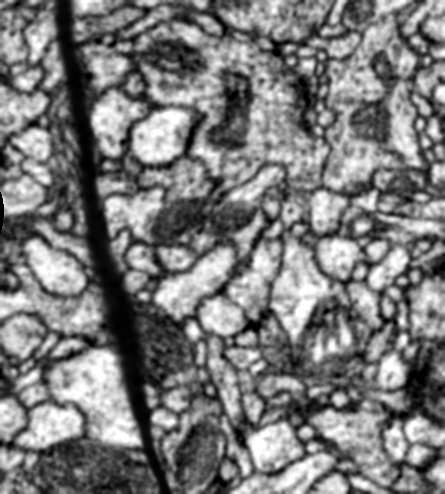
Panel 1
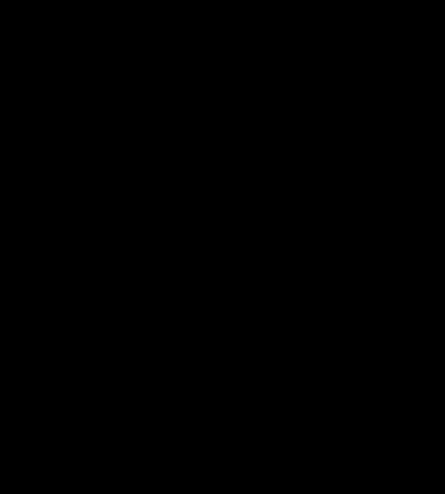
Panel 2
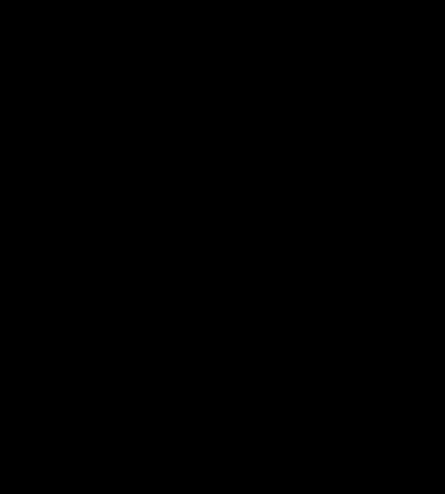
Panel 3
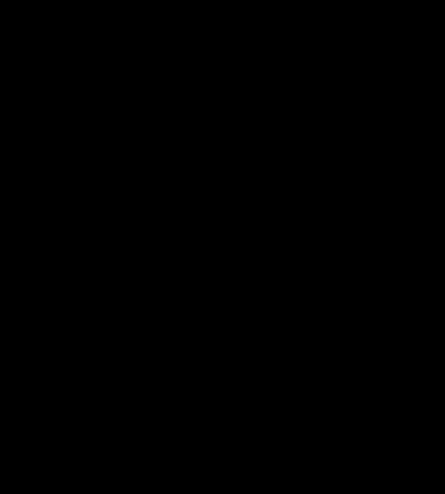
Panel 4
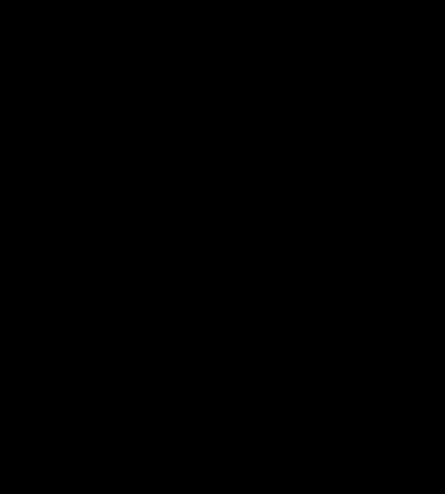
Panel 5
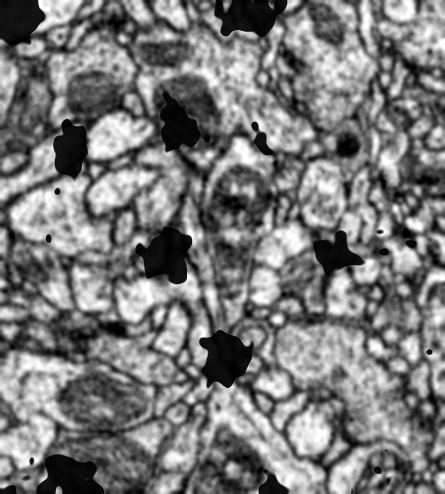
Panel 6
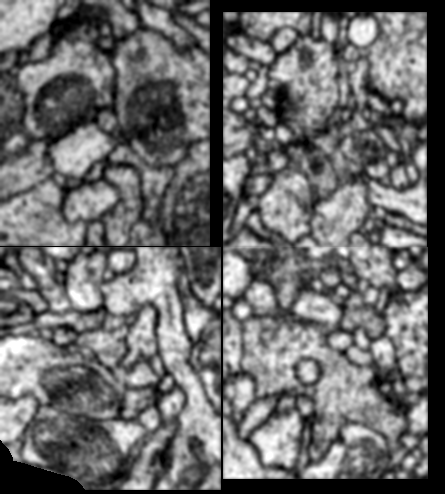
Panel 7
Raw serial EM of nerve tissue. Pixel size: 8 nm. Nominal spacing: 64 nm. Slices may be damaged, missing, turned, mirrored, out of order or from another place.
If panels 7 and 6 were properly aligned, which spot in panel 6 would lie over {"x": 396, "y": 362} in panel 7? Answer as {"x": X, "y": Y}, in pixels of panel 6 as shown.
{"x": 422, "y": 370}

